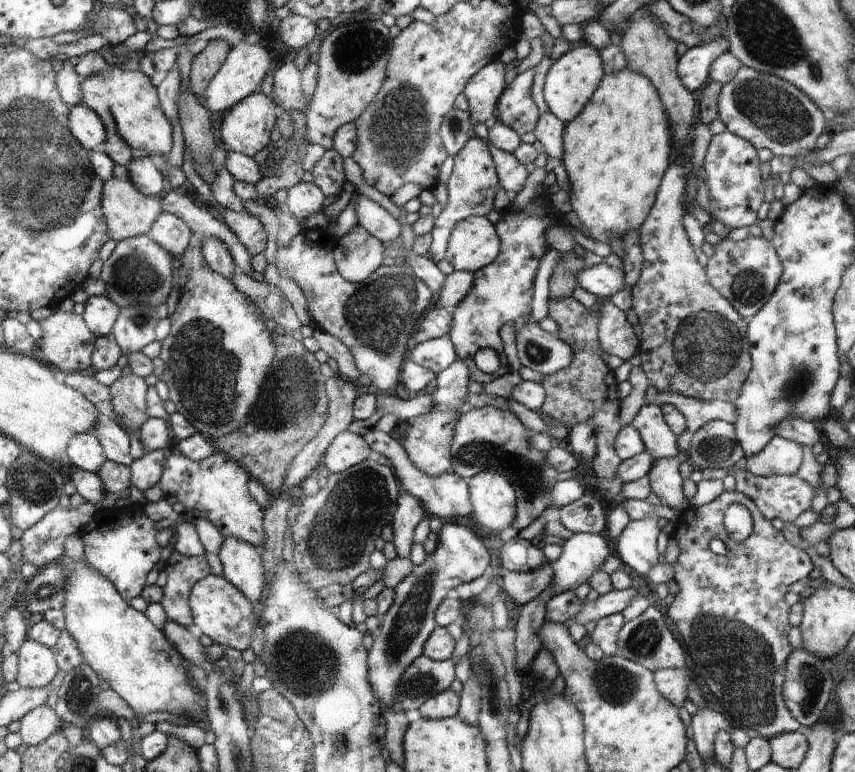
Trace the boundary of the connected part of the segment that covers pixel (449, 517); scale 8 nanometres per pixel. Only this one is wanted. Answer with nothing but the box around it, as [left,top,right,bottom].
[363,428,473,522]

